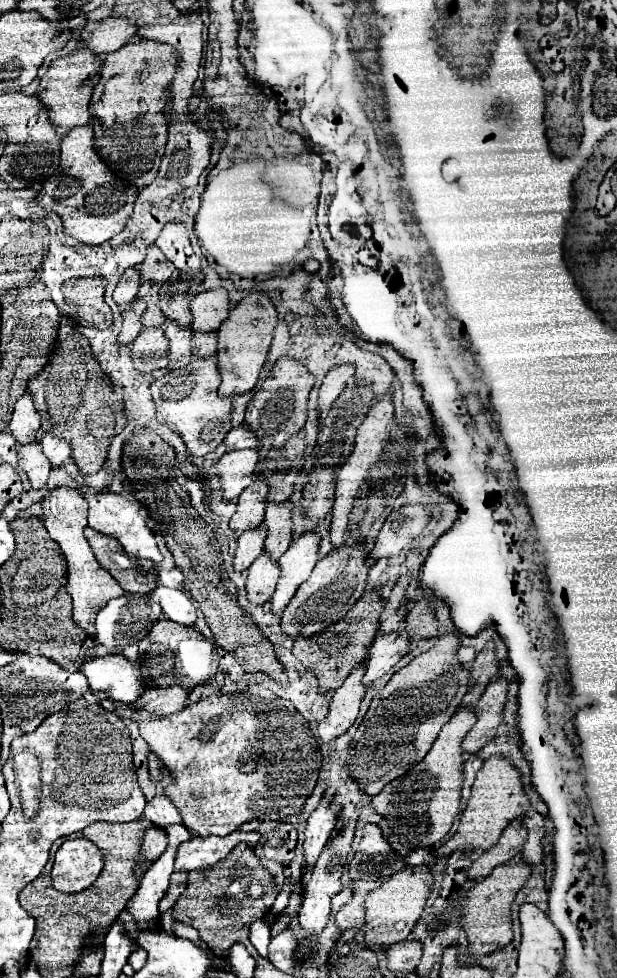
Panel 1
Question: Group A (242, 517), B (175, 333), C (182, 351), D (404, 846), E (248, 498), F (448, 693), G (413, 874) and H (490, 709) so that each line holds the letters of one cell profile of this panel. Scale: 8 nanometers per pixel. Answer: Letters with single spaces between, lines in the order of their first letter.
A E
B C
D
F
G
H

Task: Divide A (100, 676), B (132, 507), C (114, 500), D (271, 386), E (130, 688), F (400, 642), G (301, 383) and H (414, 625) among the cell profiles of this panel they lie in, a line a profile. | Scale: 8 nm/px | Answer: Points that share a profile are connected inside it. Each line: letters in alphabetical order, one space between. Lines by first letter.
A E
B C
D G
F
H

